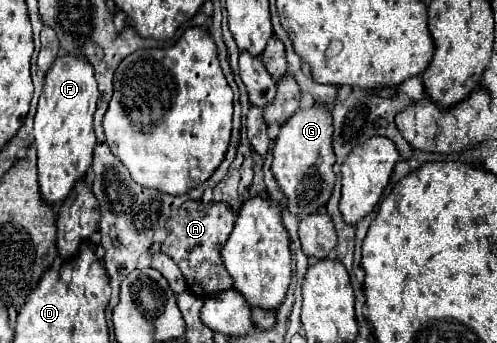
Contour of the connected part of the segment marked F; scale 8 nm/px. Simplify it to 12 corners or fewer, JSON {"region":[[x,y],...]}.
{"region":[[58,56],[34,116],[38,184],[62,204],[92,164],[98,84]]}

